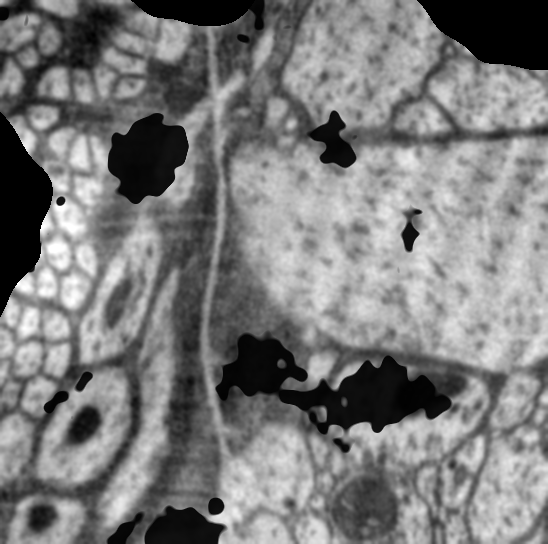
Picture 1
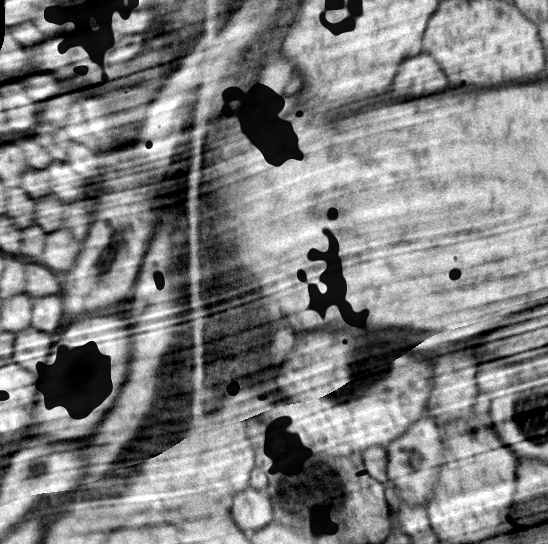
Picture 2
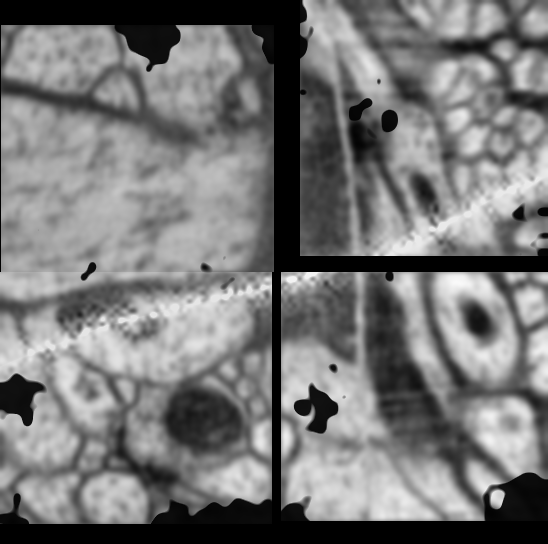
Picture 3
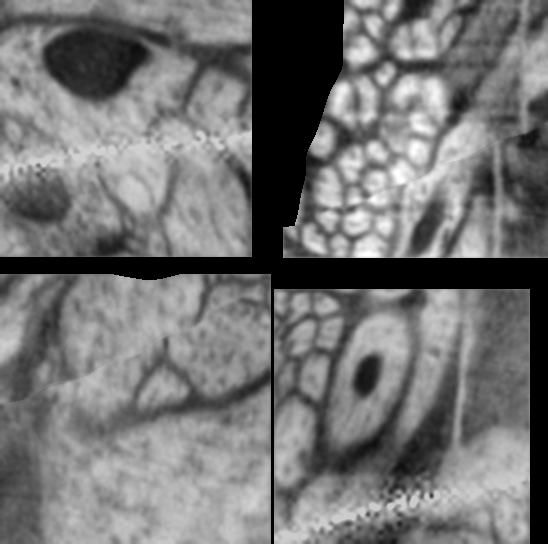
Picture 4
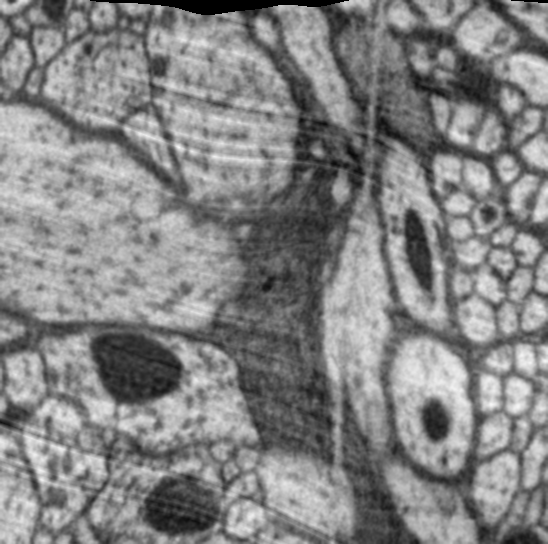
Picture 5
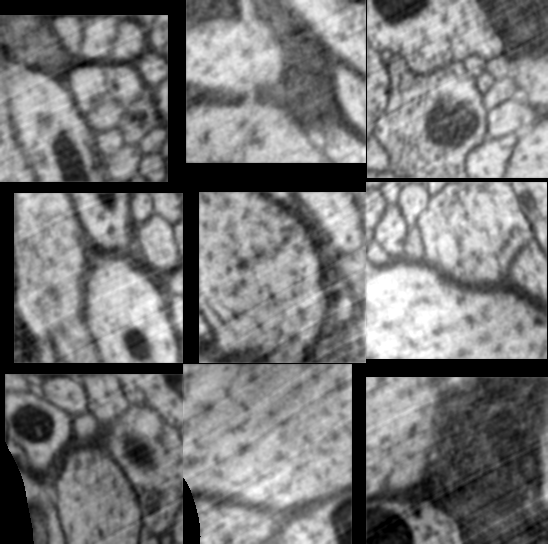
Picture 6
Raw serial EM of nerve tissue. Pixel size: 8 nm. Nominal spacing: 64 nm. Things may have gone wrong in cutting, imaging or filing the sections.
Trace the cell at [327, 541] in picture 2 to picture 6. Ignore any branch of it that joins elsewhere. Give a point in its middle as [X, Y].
[485, 165]

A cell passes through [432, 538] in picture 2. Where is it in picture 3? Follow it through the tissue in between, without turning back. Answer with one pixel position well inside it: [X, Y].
[92, 460]

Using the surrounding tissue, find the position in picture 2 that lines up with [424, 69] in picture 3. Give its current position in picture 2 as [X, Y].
[117, 110]

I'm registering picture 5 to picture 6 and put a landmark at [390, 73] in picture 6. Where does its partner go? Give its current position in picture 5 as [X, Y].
[111, 453]

